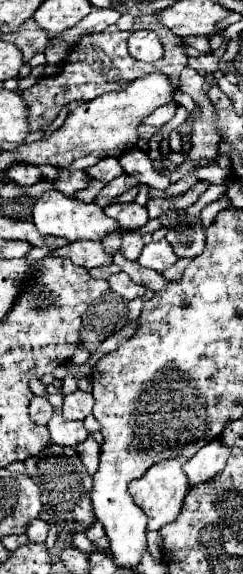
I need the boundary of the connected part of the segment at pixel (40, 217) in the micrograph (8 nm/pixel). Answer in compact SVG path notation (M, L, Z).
M49 190L45 194L39 196L39 200L35 202L33 206L33 222L37 226L37 230L47 236L61 236L61 238L67 238L71 242L75 240L101 240L107 232L113 232L113 230L121 230L113 218L105 216L105 212L95 206L95 204L85 204L85 202L79 202L75 200L73 196L65 196L57 190Z

